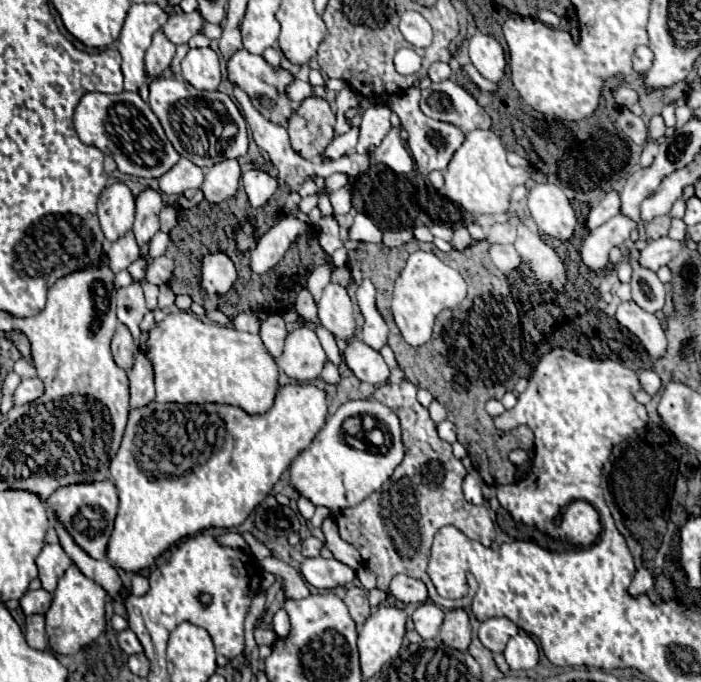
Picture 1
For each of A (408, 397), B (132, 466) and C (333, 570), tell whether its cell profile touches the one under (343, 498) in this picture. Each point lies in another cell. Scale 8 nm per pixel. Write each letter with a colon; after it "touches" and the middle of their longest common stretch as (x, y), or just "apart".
A: touches (397, 466)
B: touches (310, 442)
C: apart

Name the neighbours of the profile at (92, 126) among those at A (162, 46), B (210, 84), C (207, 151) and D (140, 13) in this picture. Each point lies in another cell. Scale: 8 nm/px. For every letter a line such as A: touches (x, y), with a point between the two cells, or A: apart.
A: apart
B: apart
C: touches (163, 129)
D: touches (130, 91)

